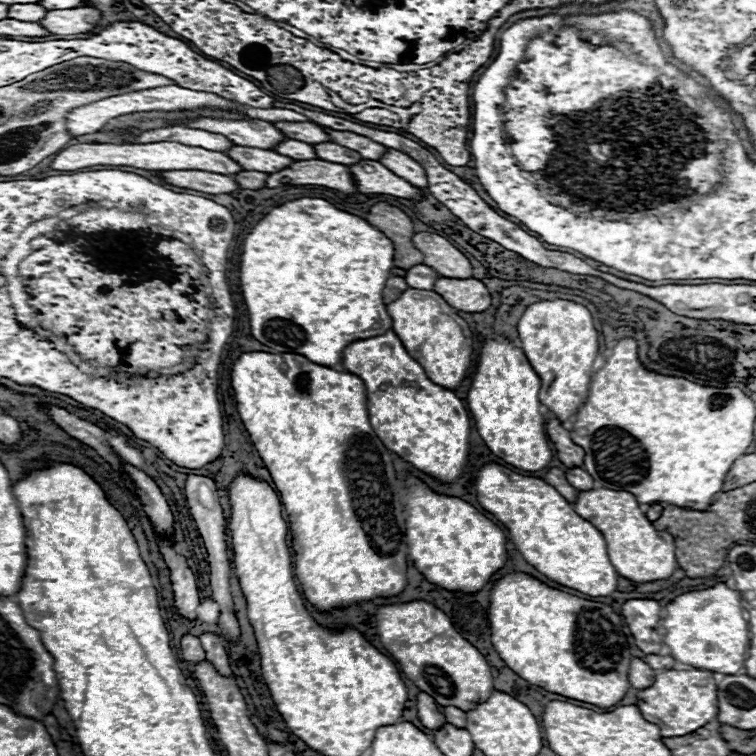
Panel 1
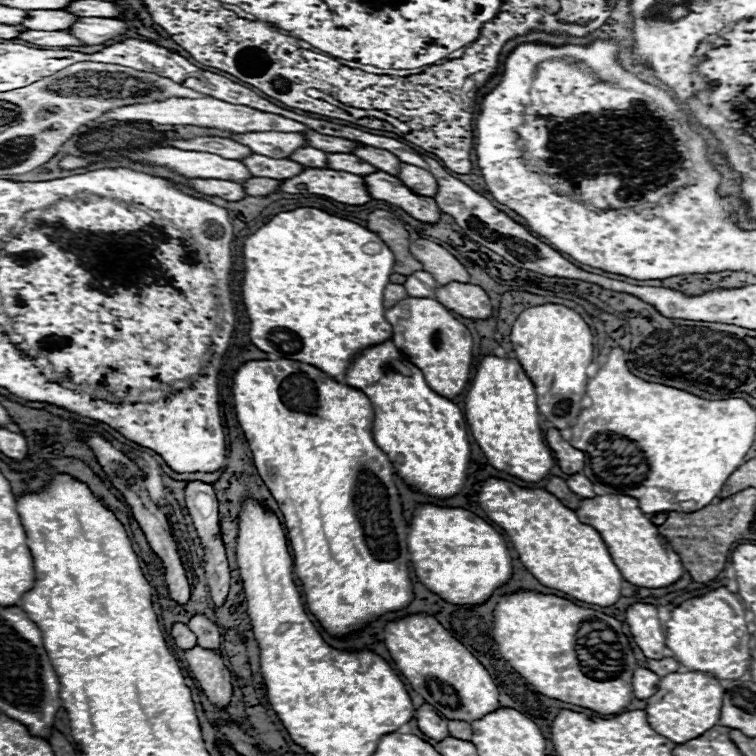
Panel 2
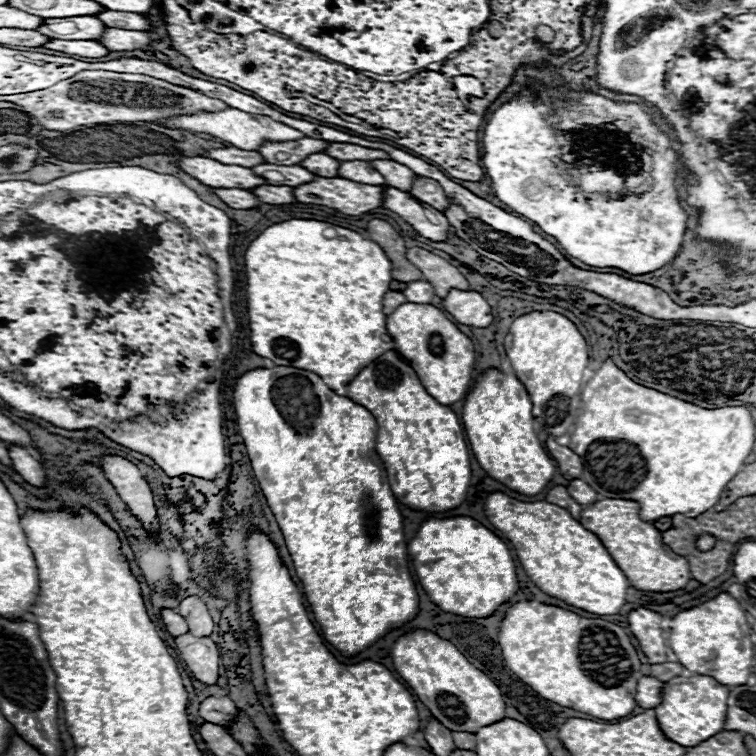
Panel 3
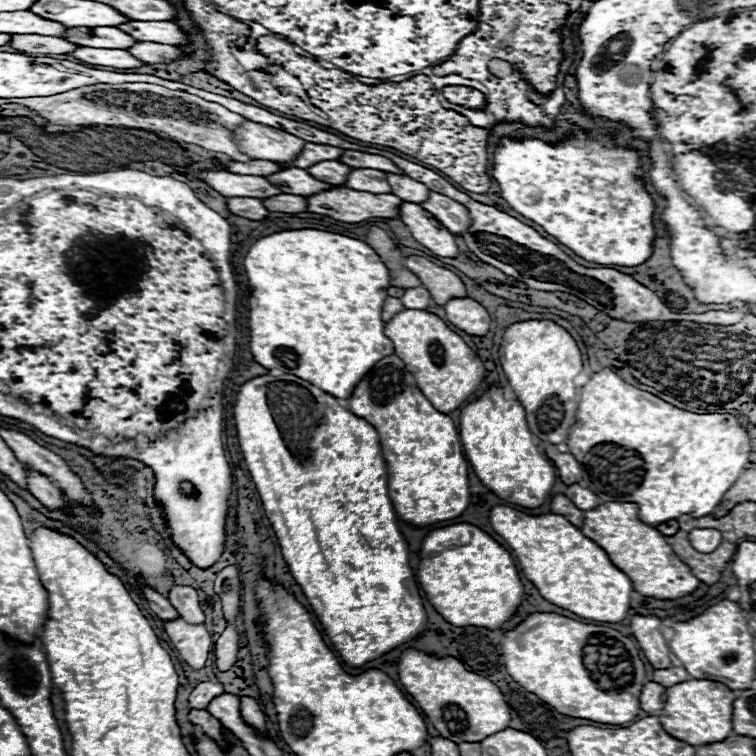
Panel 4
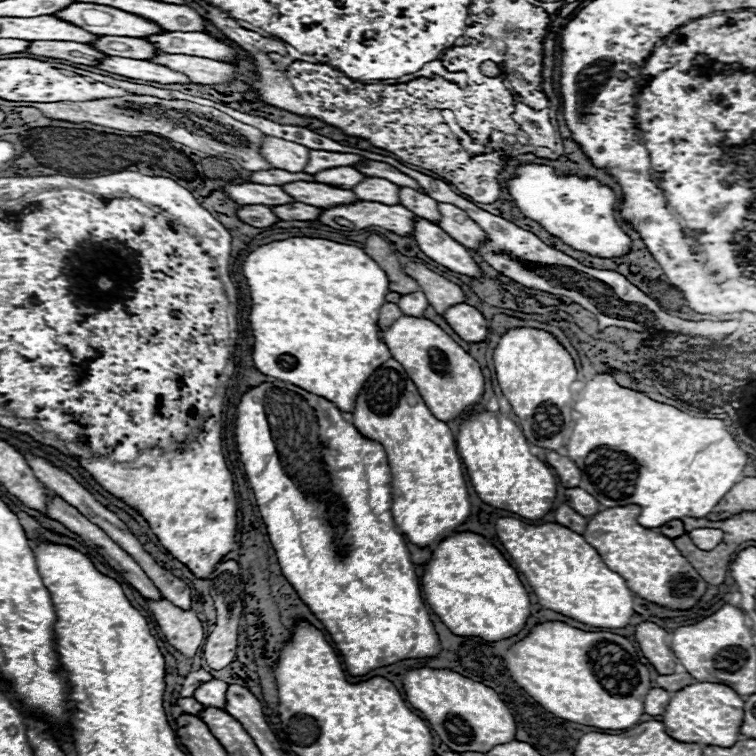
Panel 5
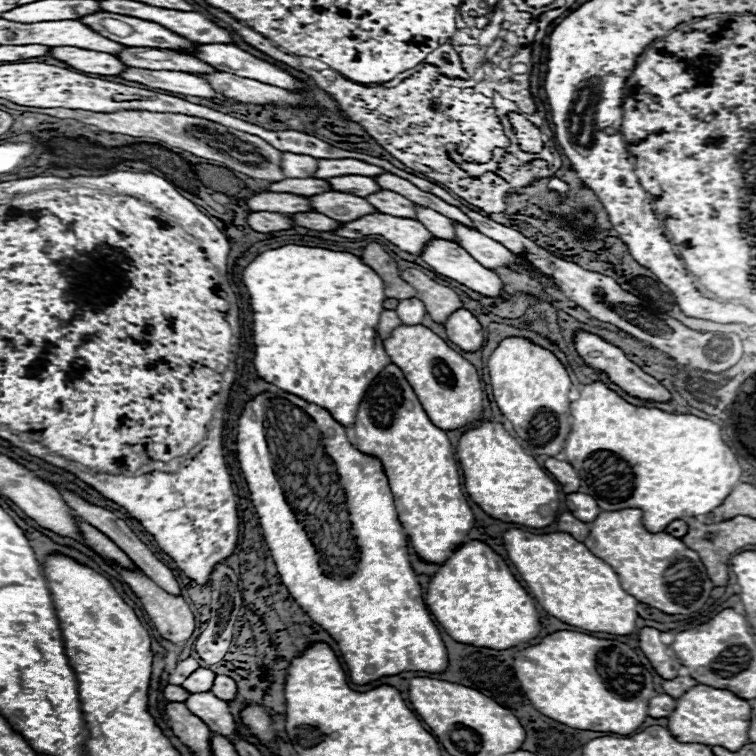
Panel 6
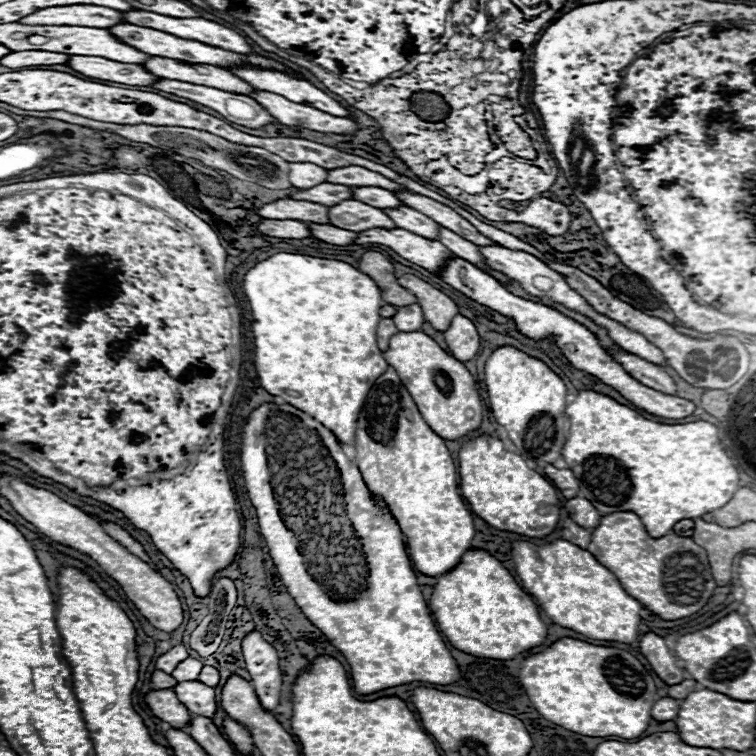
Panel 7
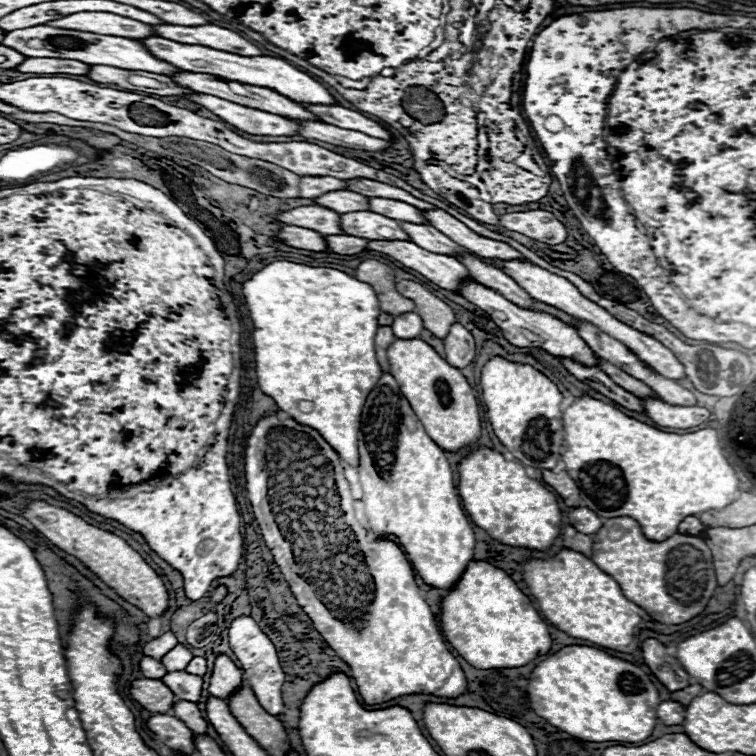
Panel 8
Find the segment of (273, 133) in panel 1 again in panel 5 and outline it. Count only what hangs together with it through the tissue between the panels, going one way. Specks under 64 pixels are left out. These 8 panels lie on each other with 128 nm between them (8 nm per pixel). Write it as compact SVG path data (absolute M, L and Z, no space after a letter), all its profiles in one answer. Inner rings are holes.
M310 150L310 160L306 164L308 174L316 174L322 168L336 168L336 166L354 166L362 160L356 154L342 154L342 152L326 152L326 150Z

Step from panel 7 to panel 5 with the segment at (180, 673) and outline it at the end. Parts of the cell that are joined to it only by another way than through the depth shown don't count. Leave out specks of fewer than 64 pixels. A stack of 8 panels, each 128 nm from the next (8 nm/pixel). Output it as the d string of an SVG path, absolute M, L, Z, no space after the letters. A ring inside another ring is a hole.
M212 680L212 682L208 682L208 684L202 684L198 690L196 690L196 694L194 694L194 698L200 702L200 704L204 704L204 706L212 706L212 708L222 708L222 710L226 710L226 702L224 702L224 692L228 690L228 684L224 684L222 680Z

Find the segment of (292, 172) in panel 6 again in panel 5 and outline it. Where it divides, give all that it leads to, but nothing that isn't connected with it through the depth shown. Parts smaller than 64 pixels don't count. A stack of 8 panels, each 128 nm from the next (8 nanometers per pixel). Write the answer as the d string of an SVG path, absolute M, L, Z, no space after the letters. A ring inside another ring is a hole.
M262 134L262 158L274 168L288 172L302 172L308 164L308 148L288 140L278 140L274 136Z

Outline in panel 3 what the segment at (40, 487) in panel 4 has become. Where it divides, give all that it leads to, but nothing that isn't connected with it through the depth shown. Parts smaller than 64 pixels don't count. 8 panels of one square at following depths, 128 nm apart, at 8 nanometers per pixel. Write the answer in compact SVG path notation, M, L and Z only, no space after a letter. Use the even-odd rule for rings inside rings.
M8 444L6 448L10 448L10 460L14 470L32 486L44 486L46 476L44 476L44 468L42 464L22 446L12 446Z

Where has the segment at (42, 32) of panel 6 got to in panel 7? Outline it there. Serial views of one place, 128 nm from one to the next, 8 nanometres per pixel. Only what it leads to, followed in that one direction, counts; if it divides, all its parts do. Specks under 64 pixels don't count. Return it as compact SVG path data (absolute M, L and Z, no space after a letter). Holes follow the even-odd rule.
M62 28L62 36L46 36L46 50L62 54L80 54L80 56L102 56L126 64L142 64L148 56L120 44L108 30L102 28Z

